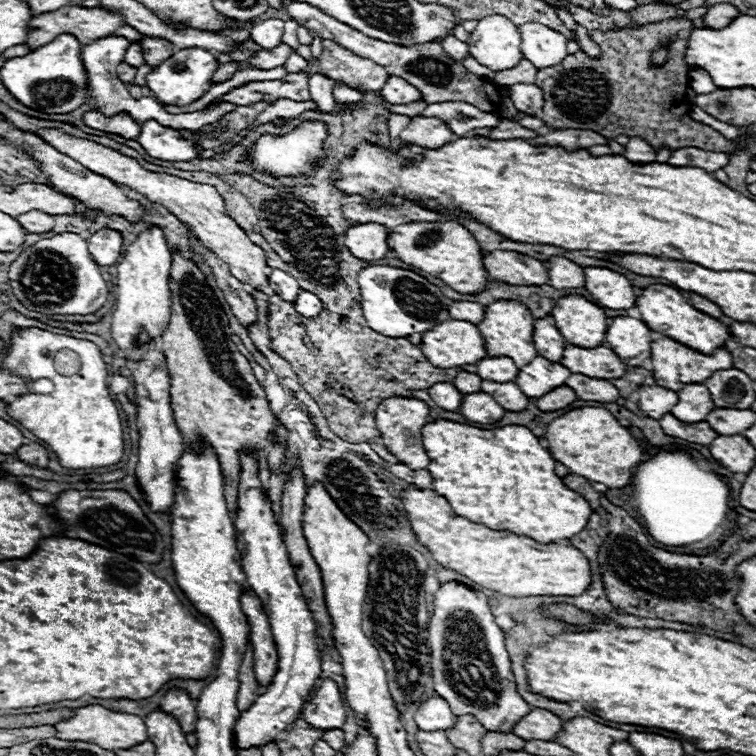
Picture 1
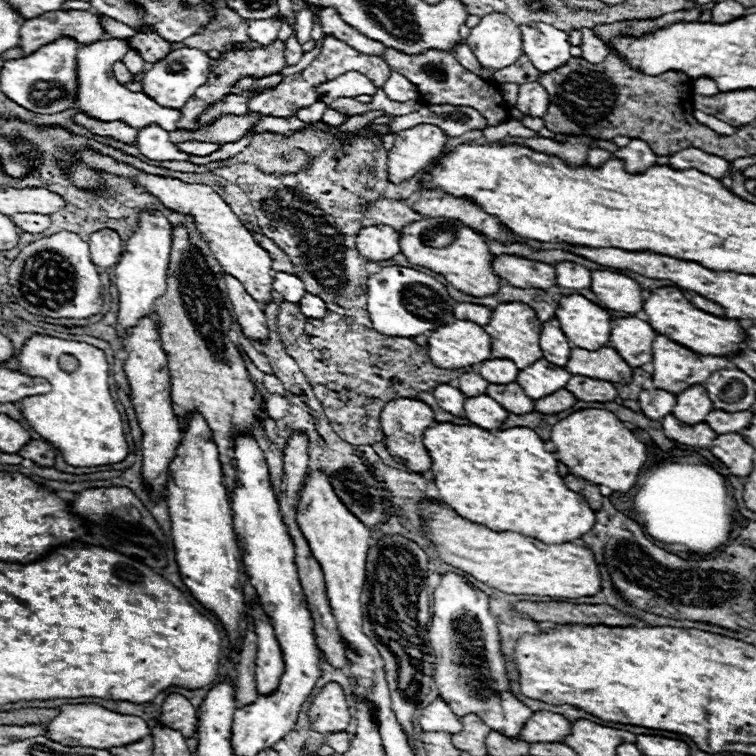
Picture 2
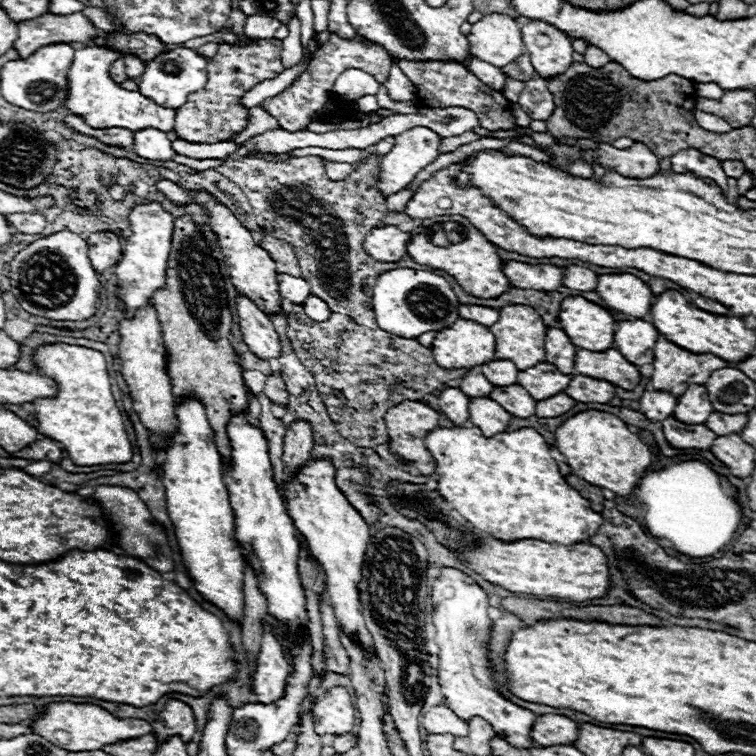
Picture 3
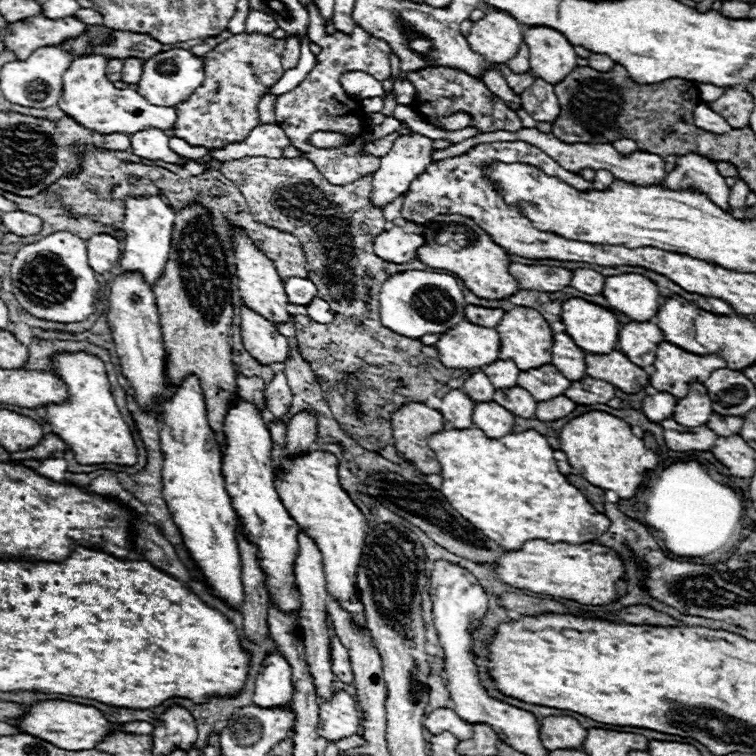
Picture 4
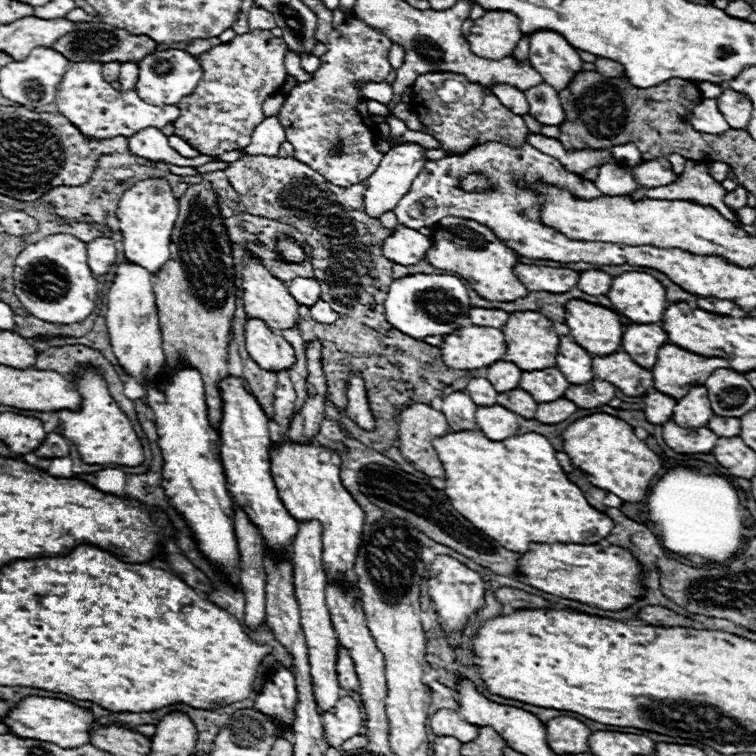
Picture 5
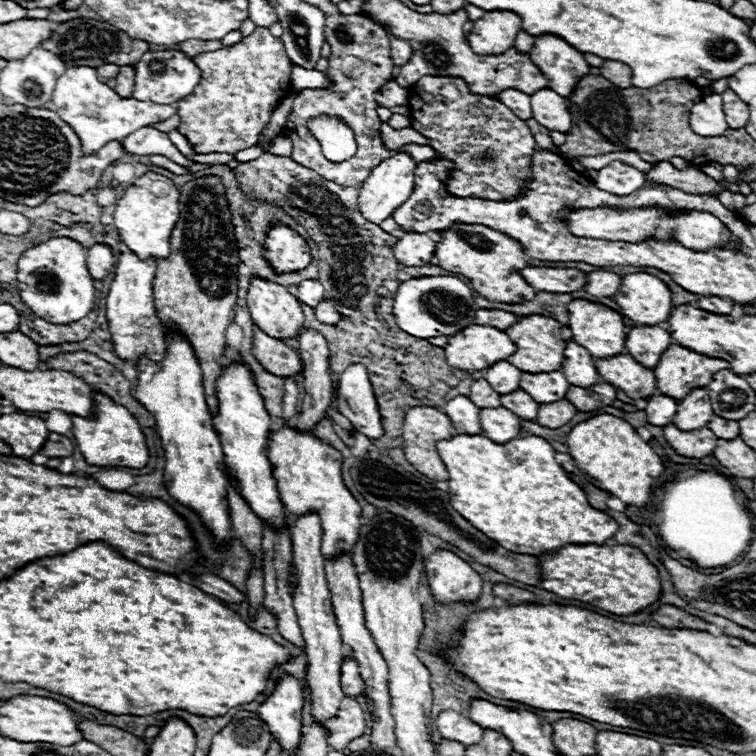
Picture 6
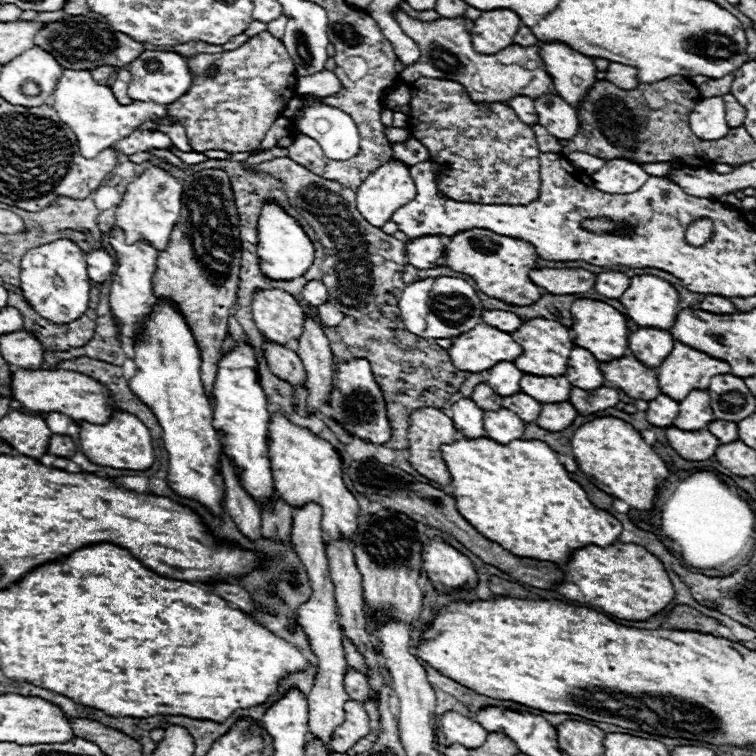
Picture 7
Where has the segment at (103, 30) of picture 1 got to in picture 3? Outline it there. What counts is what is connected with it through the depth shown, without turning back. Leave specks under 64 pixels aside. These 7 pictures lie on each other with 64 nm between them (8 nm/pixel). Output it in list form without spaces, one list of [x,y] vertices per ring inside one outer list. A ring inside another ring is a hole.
[[[74,12],[68,16],[44,14],[32,20],[24,20],[18,24],[18,32],[20,34],[18,40],[14,42],[14,48],[18,50],[20,58],[26,58],[46,44],[58,42],[88,44],[98,30],[88,22],[88,18],[82,12]]]

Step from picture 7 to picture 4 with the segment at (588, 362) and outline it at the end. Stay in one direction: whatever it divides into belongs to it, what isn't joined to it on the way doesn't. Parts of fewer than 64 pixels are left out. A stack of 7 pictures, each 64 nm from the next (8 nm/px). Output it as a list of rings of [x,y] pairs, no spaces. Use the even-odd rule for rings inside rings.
[[[564,332],[554,334],[554,346],[552,346],[552,364],[568,378],[568,380],[582,380],[586,376],[586,352],[582,352],[570,336]]]

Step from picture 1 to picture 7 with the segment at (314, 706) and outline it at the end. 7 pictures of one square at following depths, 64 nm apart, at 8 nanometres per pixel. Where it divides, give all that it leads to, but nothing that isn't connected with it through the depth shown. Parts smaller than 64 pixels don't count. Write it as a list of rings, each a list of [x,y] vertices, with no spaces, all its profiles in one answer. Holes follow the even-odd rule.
[[[354,700],[346,702],[344,712],[346,712],[346,720],[340,728],[336,728],[330,742],[332,750],[342,754],[348,752],[360,738],[370,734],[370,718],[360,702],[354,702]]]

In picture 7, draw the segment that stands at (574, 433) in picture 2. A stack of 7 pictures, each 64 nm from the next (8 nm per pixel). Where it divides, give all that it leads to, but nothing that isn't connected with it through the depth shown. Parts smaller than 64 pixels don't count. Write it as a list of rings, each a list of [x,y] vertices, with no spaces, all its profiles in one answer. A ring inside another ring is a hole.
[[[604,416],[580,426],[572,440],[572,454],[582,472],[598,480],[598,488],[614,498],[620,498],[636,510],[650,510],[654,506],[656,490],[662,480],[668,478],[668,466],[664,460],[648,446],[640,432],[634,430],[624,420]]]

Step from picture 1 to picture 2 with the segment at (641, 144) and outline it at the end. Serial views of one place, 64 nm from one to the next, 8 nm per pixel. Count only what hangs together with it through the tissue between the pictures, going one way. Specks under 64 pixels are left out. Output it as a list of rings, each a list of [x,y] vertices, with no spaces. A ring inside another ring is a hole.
[[[630,140],[626,148],[618,148],[616,152],[612,152],[612,156],[618,156],[618,160],[626,160],[628,172],[642,172],[642,168],[656,164],[656,154],[652,154],[650,146],[644,140]]]

